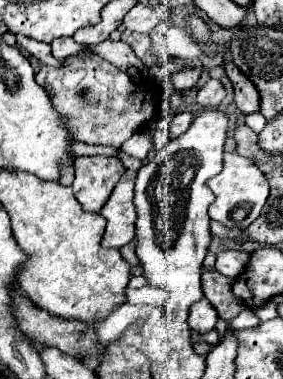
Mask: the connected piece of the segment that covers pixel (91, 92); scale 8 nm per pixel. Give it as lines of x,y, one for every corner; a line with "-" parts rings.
90,48
64,58
64,64
58,68
42,66
36,74
36,82
46,88
56,110
68,118
78,142
120,148
128,138
144,130
156,114
150,88
136,82
128,72
100,58

